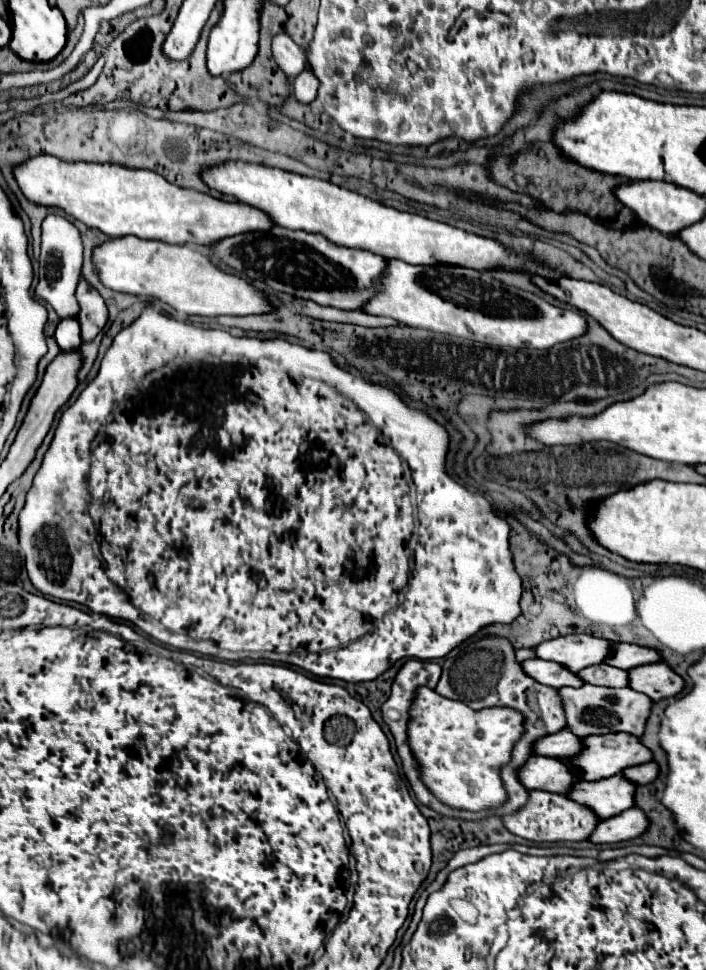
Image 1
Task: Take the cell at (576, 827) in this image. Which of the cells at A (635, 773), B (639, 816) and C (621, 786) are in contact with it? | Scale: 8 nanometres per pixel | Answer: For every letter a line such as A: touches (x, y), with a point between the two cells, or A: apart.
A: apart
B: touches (594, 829)
C: touches (585, 804)

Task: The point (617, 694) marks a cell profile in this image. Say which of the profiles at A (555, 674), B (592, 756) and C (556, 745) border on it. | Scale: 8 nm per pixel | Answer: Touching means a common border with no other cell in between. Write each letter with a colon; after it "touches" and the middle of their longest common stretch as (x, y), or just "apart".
A: touches (571, 686)
B: touches (613, 731)
C: touches (574, 732)

